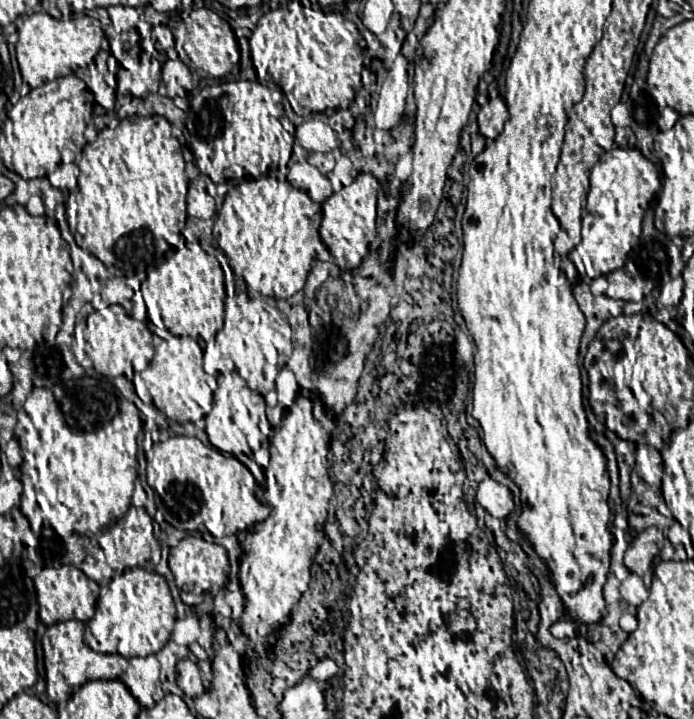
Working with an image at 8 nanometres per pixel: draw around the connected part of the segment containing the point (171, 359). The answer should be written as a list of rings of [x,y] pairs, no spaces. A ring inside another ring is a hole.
[[[173,336],[165,340],[161,348],[157,348],[149,366],[141,372],[143,382],[153,398],[153,404],[167,414],[169,420],[179,424],[183,422],[197,422],[205,418],[213,404],[213,394],[209,384],[205,382],[203,370],[203,350],[201,346],[189,336]]]

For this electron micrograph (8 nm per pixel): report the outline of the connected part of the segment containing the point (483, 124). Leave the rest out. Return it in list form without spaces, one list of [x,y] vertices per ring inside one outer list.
[[[493,98],[481,108],[481,112],[477,115],[479,132],[487,140],[495,140],[501,134],[507,118],[509,118],[509,114],[507,114],[507,106],[505,106],[503,98]]]

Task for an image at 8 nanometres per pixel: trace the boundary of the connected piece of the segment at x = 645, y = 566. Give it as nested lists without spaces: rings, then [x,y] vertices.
[[[645,528],[627,548],[625,552],[625,566],[637,574],[643,576],[647,570],[651,570],[655,556],[661,550],[661,532],[657,528]]]

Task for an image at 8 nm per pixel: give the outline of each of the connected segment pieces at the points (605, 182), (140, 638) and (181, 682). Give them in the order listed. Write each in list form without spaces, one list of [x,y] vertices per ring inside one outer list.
[[[613,148],[605,152],[593,166],[591,190],[587,194],[587,206],[583,212],[581,244],[585,244],[597,276],[607,276],[609,272],[623,268],[627,254],[641,234],[641,222],[649,200],[657,194],[659,188],[661,180],[655,166],[637,148]]]
[[[137,566],[115,574],[109,586],[100,586],[95,616],[87,622],[99,642],[99,652],[121,654],[125,658],[159,652],[169,640],[173,624],[175,604],[167,580],[157,572],[147,572]]]
[[[179,660],[177,662],[177,686],[189,696],[197,698],[205,692],[203,680],[201,680],[201,670],[193,660]]]

